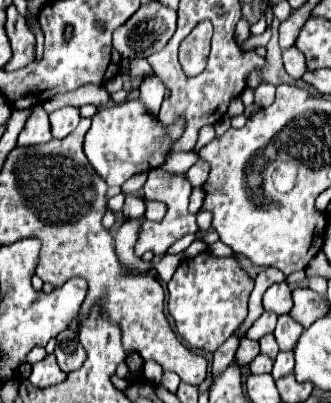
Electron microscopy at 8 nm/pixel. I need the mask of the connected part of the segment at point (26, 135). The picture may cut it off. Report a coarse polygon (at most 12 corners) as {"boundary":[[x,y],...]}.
{"boundary":[[41,104],[31,108],[17,146],[51,140],[49,118]]}

